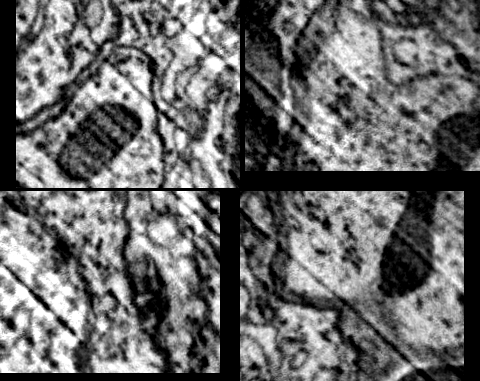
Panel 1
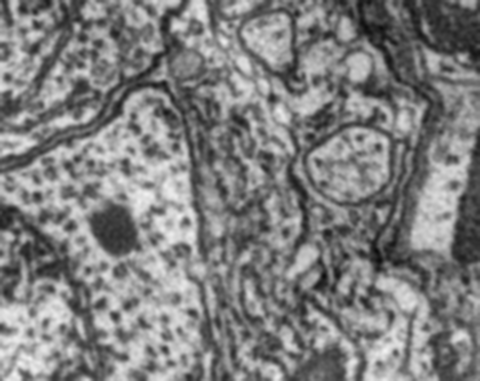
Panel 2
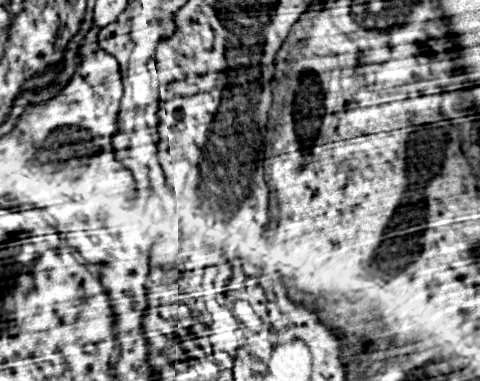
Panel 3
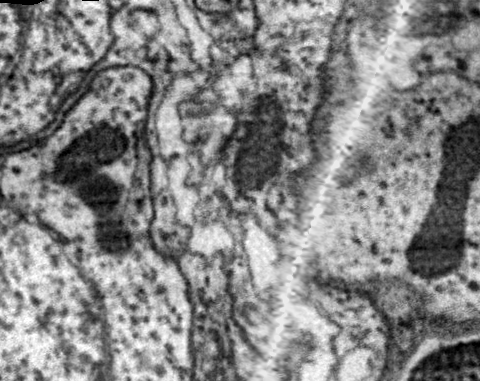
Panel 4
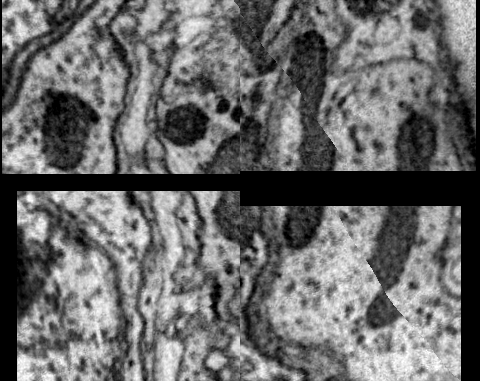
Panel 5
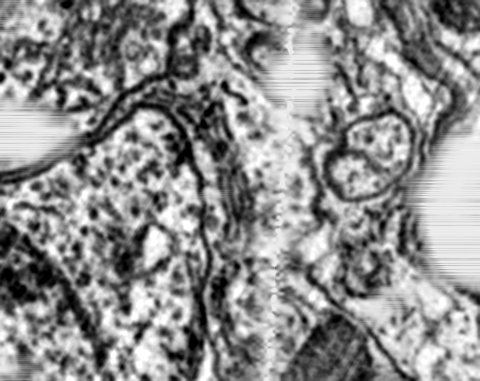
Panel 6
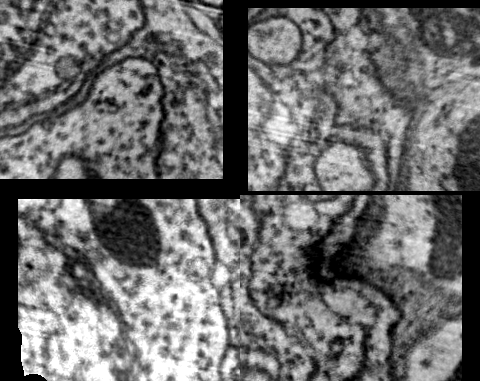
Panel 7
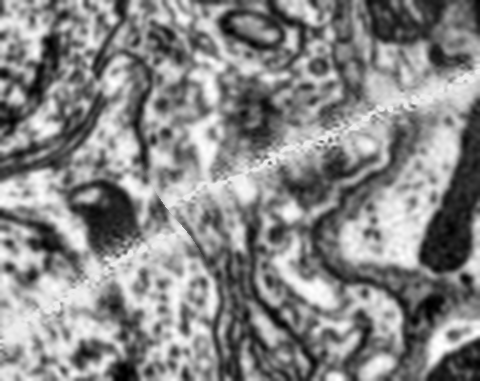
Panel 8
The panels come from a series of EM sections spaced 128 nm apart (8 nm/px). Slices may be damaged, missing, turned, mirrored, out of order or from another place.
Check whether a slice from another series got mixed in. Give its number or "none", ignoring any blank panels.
none

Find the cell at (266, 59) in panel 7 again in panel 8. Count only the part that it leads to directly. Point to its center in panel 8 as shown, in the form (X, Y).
(255, 29)

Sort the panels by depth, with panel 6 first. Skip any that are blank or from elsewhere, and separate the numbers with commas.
6, 2, 7, 8, 4, 1, 3, 5

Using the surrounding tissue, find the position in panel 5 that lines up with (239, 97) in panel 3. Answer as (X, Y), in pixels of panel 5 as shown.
(254, 108)

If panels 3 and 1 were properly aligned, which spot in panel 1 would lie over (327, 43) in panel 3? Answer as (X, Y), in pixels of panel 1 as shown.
(337, 33)

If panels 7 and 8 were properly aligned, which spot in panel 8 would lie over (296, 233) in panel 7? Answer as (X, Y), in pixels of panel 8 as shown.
(311, 213)

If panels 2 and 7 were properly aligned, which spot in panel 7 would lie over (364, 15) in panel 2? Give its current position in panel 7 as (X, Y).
(377, 24)

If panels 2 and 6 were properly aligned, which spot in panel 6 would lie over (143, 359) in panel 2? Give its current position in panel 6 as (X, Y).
(147, 361)

